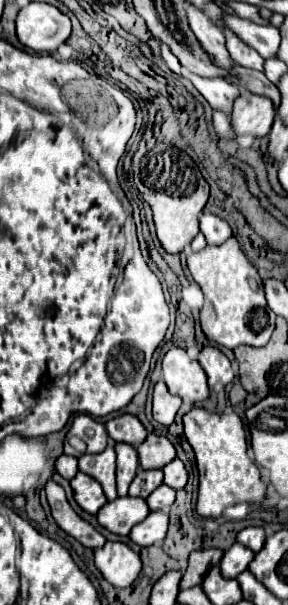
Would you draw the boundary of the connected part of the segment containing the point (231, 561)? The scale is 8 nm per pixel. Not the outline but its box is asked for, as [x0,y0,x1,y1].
[220,543,254,579]

